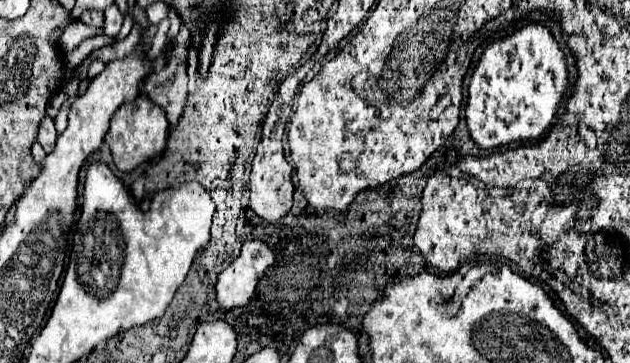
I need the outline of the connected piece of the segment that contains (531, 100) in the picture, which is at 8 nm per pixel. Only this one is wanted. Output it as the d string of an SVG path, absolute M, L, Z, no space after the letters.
M529 21L517 33L491 43L483 51L483 55L469 79L465 119L467 119L467 127L469 127L473 141L481 149L501 147L519 140L537 141L547 131L547 127L551 127L567 87L569 87L569 73L567 73L565 53L561 51L553 33L545 25Z

